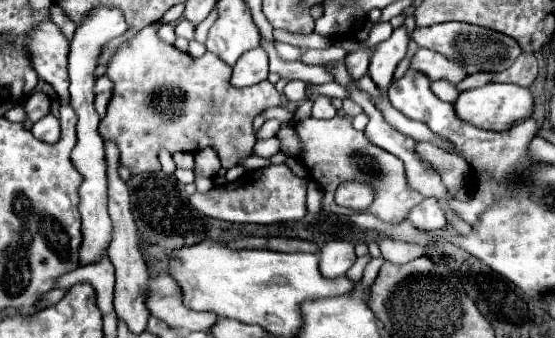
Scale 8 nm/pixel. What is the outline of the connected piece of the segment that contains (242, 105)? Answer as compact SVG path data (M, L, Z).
M148 25L144 27L136 37L126 41L112 61L108 63L106 75L114 83L114 93L108 103L108 113L100 121L100 135L104 139L112 139L118 143L120 149L120 163L126 165L134 175L146 173L146 171L160 171L158 161L158 149L166 147L170 153L186 151L194 153L204 147L214 147L218 151L218 157L222 161L224 169L230 169L238 165L238 161L252 153L252 147L256 143L252 121L254 117L268 109L280 105L282 97L276 91L276 87L270 81L260 81L252 87L236 89L232 87L230 75L232 67L222 63L214 53L204 53L200 59L192 59L186 53L180 53L176 47L166 45L158 39L158 27L160 25Z

